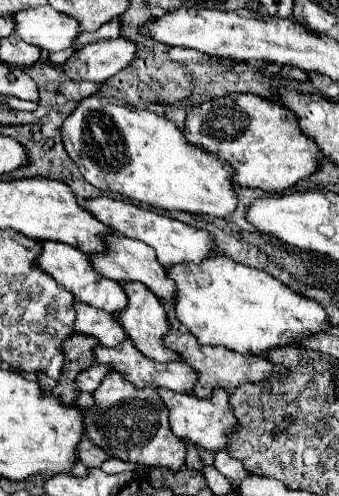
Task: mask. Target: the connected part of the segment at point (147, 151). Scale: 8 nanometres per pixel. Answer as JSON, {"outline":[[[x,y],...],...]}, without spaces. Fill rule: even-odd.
{"outline":[[[90,96],[84,98],[72,116],[62,124],[62,142],[68,156],[78,164],[82,176],[96,188],[118,192],[130,200],[150,204],[162,210],[180,210],[192,214],[208,214],[216,218],[230,218],[238,206],[238,194],[234,190],[234,170],[226,166],[214,154],[186,142],[182,130],[164,116],[158,116],[148,110],[130,108],[128,104],[118,102],[116,98]]]}

